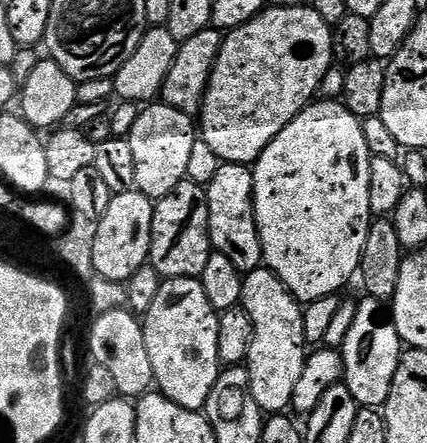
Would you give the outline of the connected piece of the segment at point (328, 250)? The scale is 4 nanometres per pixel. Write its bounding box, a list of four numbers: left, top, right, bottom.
[252,99,374,302]

